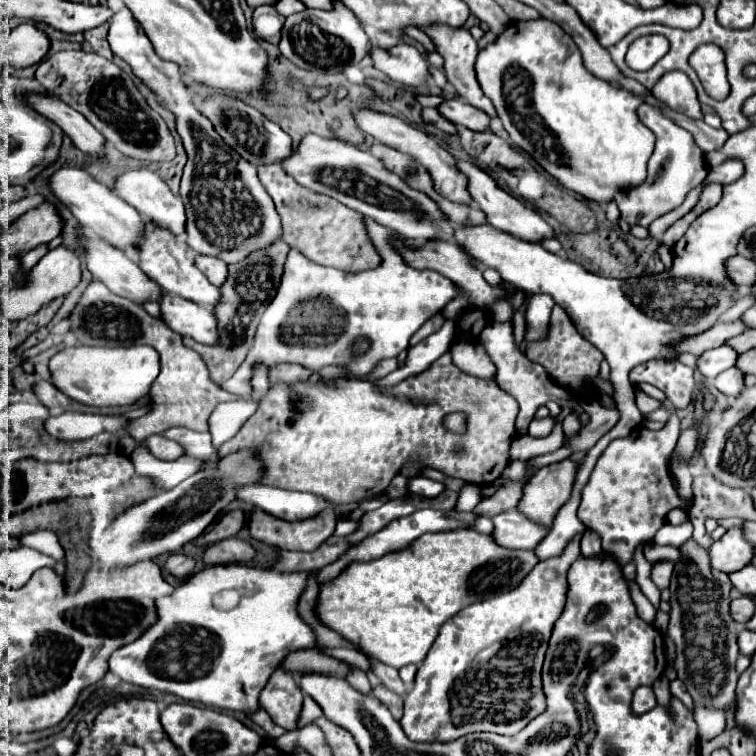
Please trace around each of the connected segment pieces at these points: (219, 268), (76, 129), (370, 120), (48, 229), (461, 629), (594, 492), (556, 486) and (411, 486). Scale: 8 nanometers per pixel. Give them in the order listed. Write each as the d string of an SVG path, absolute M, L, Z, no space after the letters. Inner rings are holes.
M198 255L196 257L196 267L208 277L208 281L212 285L222 285L228 277L228 265L216 257L206 257L206 255Z
M26 95L28 105L32 105L38 113L46 115L50 121L54 121L74 143L76 149L84 153L100 153L104 149L106 141L104 137L90 125L88 119L84 119L78 111L74 111L64 101L50 97L50 95Z
M356 111L356 123L358 127L372 137L374 143L382 143L388 145L400 153L410 155L414 161L420 161L420 165L424 165L432 177L432 183L436 185L436 191L442 197L448 197L450 201L456 203L464 203L464 205L472 205L472 195L468 193L468 177L464 177L464 173L460 173L460 169L456 169L456 159L442 149L436 139L432 135L428 135L426 131L412 127L410 123L392 117L392 115L384 115L384 113L376 113L376 111Z
M44 201L42 205L20 215L10 229L4 231L2 251L4 253L24 253L40 243L50 243L62 233L64 221L54 203ZM30 241L30 247L28 247Z
M582 533L572 537L562 555L540 561L516 589L462 609L440 627L440 635L418 667L414 687L404 699L404 715L400 725L408 739L452 741L482 731L516 735L516 731L522 731L534 717L544 713L546 697L542 691L542 661L548 649L552 625L564 609L568 589L566 571L580 557L580 537Z
M664 425L664 429L660 431L634 427L628 437L612 441L600 455L582 491L582 503L578 507L580 521L588 529L594 529L604 541L604 551L593 558L616 557L618 563L626 565L628 561L632 561L634 551L640 543L652 541L654 533L664 525L666 513L672 507L682 507L682 501L672 487L672 477L668 469L668 459L676 447L678 435L678 425Z
M560 461L538 469L532 479L524 485L522 499L516 509L528 519L538 521L538 525L550 529L558 509L570 499L574 475L574 461Z
M410 477L408 479L408 491L422 495L422 497L436 497L438 493L442 493L444 485L438 481L430 481L426 477Z

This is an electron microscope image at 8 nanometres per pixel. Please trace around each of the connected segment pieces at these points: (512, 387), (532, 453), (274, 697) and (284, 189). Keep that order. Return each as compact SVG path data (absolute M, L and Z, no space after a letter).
M506 321L506 323L491 323L484 328L481 332L478 341L484 345L486 353L490 355L490 359L494 361L494 365L498 367L498 375L496 375L496 381L498 385L510 393L518 405L520 405L520 413L518 413L518 419L516 419L516 429L520 433L526 433L528 431L528 425L530 421L534 419L534 413L540 405L546 405L548 401L556 401L558 405L562 407L570 407L574 409L576 407L576 401L572 399L572 395L568 393L568 389L560 387L556 381L550 379L550 375L546 373L546 369L538 363L532 363L526 355L520 353L520 349L514 345L514 335L512 335L512 321Z
M556 423L552 433L542 439L534 439L530 435L518 435L512 443L512 459L532 459L542 453L552 453L562 443L562 424Z
M276 671L260 691L260 705L268 711L272 721L288 731L298 729L302 711L302 691L288 671Z
M280 163L258 167L258 175L268 195L274 199L276 211L282 219L284 227L282 239L292 249L298 249L300 253L304 253L304 257L308 257L316 265L334 267L346 273L366 271L380 265L382 259L376 253L372 239L368 237L364 215L356 213L354 209L348 209L346 205L340 205L332 197L324 197L320 193L304 189L302 185L292 181L288 173L284 173L284 167Z

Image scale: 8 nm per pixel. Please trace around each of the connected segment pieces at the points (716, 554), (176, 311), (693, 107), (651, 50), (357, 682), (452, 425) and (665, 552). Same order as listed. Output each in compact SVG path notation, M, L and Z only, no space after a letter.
M732 527L726 535L710 547L710 567L722 573L732 573L748 565L752 559L752 545L742 539L742 527Z
M164 295L160 299L162 319L172 331L180 333L182 337L188 335L198 343L216 345L216 341L220 341L220 335L215 307L212 311L204 305L196 304L199 303L192 303L176 295Z
M668 73L664 75L652 89L652 95L666 103L668 107L692 117L692 119L704 119L704 113L700 109L700 103L696 99L696 89L692 81L680 73Z
M646 35L631 44L631 53L628 47L626 65L634 71L648 71L666 53L668 53L668 39L664 35Z
M354 669L354 671L348 675L346 681L348 681L356 691L360 691L360 693L372 693L370 681L368 681L368 677L364 675L364 671L360 671L360 669Z
M450 413L444 417L444 427L452 433L464 433L466 429L466 416L464 413Z
M648 543L648 545L644 545L644 557L650 563L670 559L674 564L678 564L680 552L672 546L660 546L656 545L656 543Z

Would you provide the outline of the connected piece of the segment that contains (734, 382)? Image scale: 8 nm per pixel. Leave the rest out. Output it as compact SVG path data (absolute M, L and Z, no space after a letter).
M732 367L732 369L720 373L720 375L714 379L714 387L716 387L722 395L732 395L732 397L736 397L736 395L742 391L742 387L744 387L744 375L742 375L736 367Z

